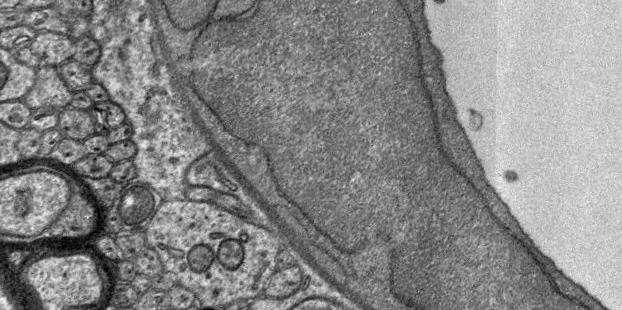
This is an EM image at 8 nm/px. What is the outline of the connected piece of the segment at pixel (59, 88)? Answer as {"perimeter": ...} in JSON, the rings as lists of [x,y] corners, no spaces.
{"perimeter":[[[42,64],[33,87],[22,100],[33,111],[41,107],[65,109],[72,98],[73,92],[62,79],[59,68]]]}

